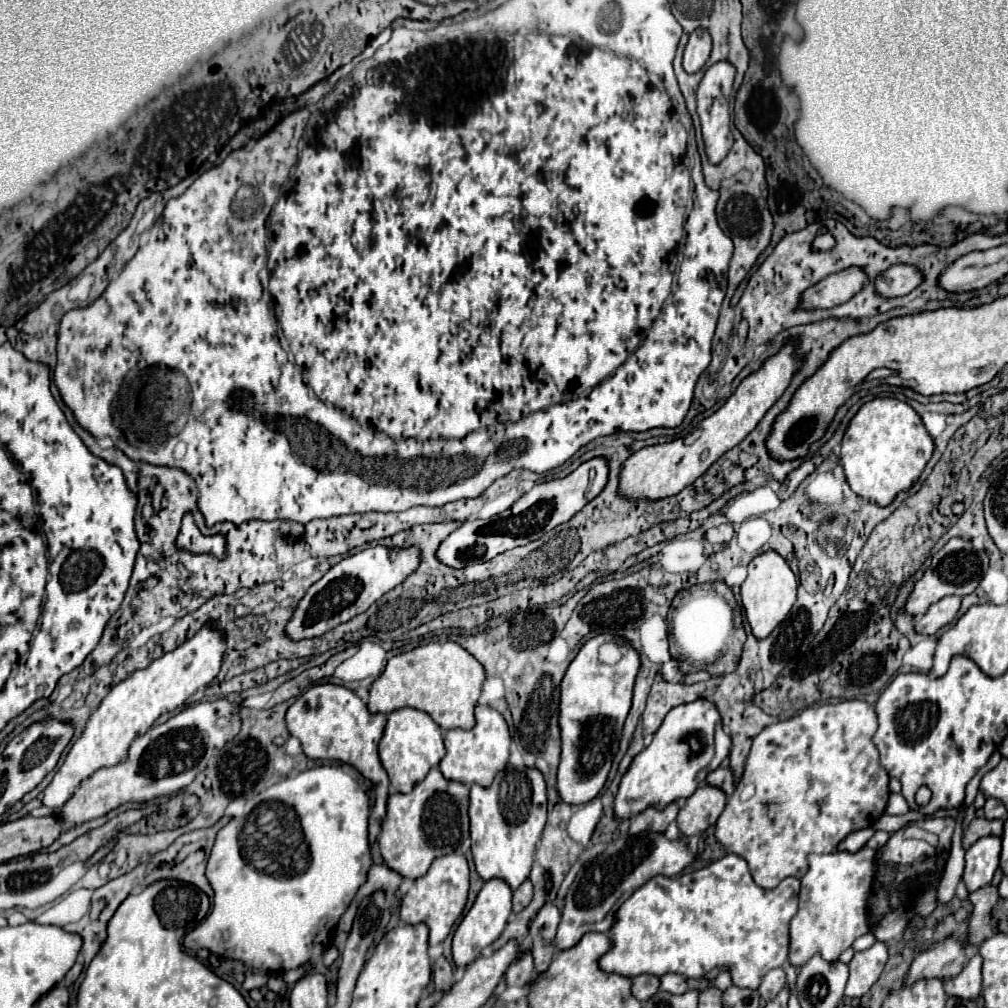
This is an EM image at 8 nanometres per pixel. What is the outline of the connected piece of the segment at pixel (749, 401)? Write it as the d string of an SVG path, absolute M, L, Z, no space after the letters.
M787 343L777 355L769 357L759 371L743 379L737 391L725 401L725 405L719 411L715 411L713 415L709 415L707 419L699 423L701 437L695 443L685 445L683 439L675 439L671 443L643 447L637 453L633 453L621 467L617 495L623 499L633 499L633 501L639 501L639 499L659 501L659 499L677 495L679 491L689 487L725 451L739 445L757 427L761 417L771 409L771 405L787 389L793 377L793 369L797 369L797 361L793 361L793 343Z

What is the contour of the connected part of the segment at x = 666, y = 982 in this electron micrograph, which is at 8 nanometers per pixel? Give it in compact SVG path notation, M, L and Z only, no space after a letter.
M667 973L661 977L661 991L673 993L673 995L681 995L687 991L687 979L683 975L673 975Z

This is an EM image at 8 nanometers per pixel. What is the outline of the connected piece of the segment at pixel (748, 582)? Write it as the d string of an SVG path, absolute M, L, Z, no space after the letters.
M767 551L757 555L749 563L749 575L741 585L741 601L747 621L751 625L751 633L757 639L765 639L767 635L771 635L771 631L787 617L789 609L795 603L795 593L797 593L797 577L779 553Z

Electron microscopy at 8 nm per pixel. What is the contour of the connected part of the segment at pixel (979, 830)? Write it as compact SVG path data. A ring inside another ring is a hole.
M973 819L967 833L963 835L963 845L965 849L971 847L977 839L981 837L987 837L987 835L995 835L995 837L1001 837L1003 833L1003 821L997 819L997 821L985 821L985 819Z

